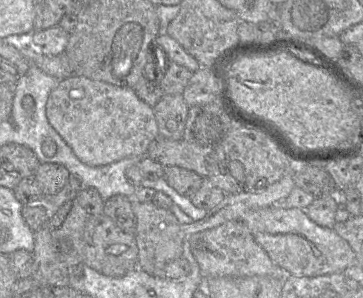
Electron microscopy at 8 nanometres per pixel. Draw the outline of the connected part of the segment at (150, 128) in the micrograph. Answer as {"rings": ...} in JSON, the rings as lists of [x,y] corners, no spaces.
{"rings":[[[72,75],[61,80],[48,97],[46,116],[50,125],[71,147],[78,159],[94,167],[146,155],[149,144],[160,136],[153,108],[142,101],[133,88],[120,87],[83,76]]]}

